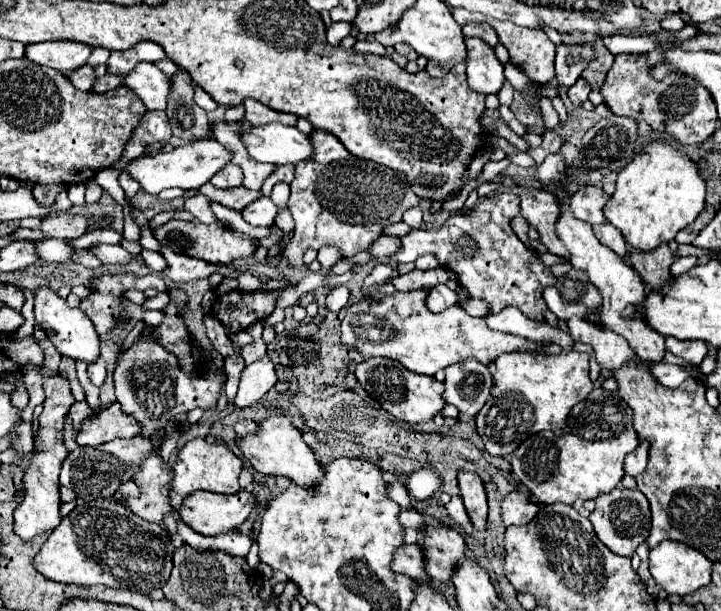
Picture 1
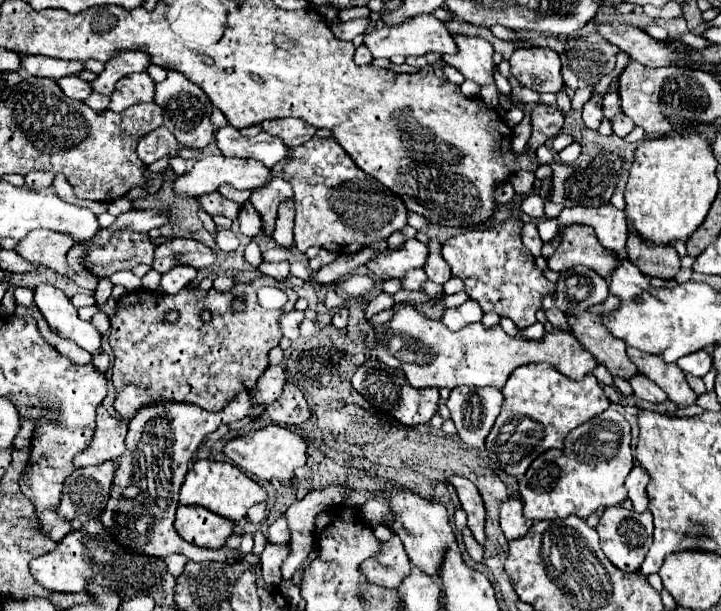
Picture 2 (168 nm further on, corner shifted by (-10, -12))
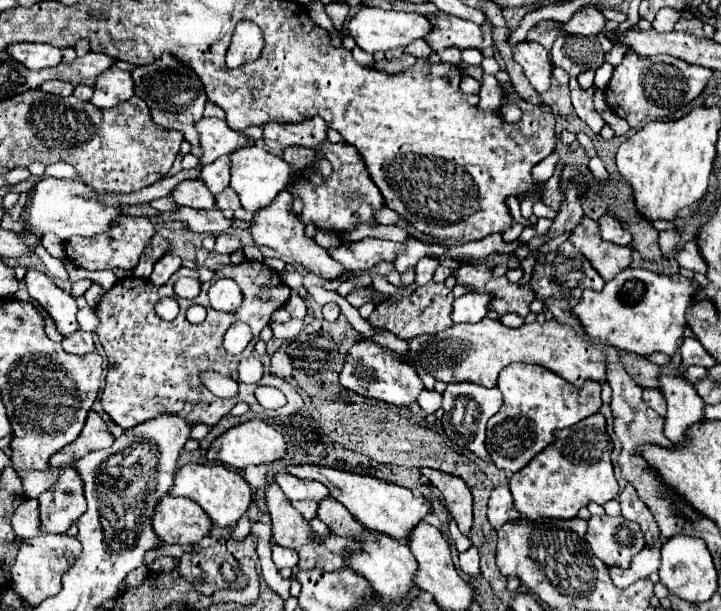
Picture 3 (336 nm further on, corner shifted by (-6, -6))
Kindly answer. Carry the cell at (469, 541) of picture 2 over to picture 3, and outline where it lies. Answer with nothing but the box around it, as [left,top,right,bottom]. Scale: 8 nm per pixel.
[460,546,480,578]

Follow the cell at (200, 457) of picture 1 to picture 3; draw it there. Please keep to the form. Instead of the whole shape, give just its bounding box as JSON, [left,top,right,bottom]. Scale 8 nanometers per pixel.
[170,464,252,528]

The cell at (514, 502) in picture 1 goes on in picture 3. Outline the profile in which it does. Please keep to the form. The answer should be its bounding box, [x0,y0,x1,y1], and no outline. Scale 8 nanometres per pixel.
[488,486,520,528]

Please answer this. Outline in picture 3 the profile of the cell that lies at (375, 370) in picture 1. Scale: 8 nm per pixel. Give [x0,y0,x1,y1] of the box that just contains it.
[340,340,424,406]

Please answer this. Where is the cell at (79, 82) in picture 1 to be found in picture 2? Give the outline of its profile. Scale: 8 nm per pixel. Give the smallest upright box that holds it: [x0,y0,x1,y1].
[58,76,94,102]

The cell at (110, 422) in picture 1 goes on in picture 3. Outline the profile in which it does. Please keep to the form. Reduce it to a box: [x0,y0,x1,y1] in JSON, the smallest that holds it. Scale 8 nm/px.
[50,412,114,466]

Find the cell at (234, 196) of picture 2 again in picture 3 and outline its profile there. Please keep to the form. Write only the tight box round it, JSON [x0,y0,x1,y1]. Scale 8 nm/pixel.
[202,156,230,194]

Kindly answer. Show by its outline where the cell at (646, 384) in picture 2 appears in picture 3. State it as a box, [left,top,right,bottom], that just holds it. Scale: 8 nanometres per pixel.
[644,390,666,416]

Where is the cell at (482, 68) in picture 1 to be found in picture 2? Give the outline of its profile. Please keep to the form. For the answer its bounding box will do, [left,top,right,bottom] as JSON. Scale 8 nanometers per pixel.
[442,34,494,86]

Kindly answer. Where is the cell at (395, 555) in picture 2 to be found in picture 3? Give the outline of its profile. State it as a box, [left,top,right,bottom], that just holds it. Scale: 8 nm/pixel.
[264,482,350,572]

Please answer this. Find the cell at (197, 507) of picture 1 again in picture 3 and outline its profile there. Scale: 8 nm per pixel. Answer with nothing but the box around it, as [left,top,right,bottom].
[152,494,212,544]

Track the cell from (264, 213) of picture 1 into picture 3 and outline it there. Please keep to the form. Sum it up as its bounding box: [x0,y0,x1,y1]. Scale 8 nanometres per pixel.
[216,188,240,210]

